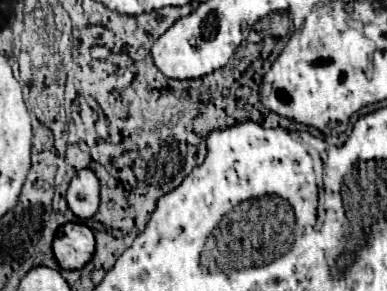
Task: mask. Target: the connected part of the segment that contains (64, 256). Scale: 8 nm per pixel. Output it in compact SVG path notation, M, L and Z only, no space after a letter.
M66 223L54 239L54 257L62 269L82 269L94 253L94 235L84 223Z

